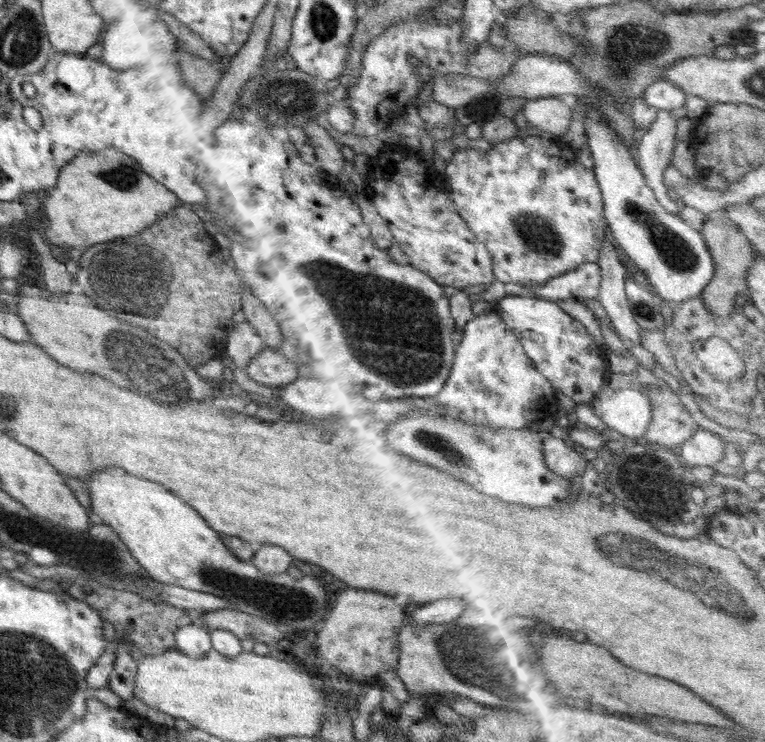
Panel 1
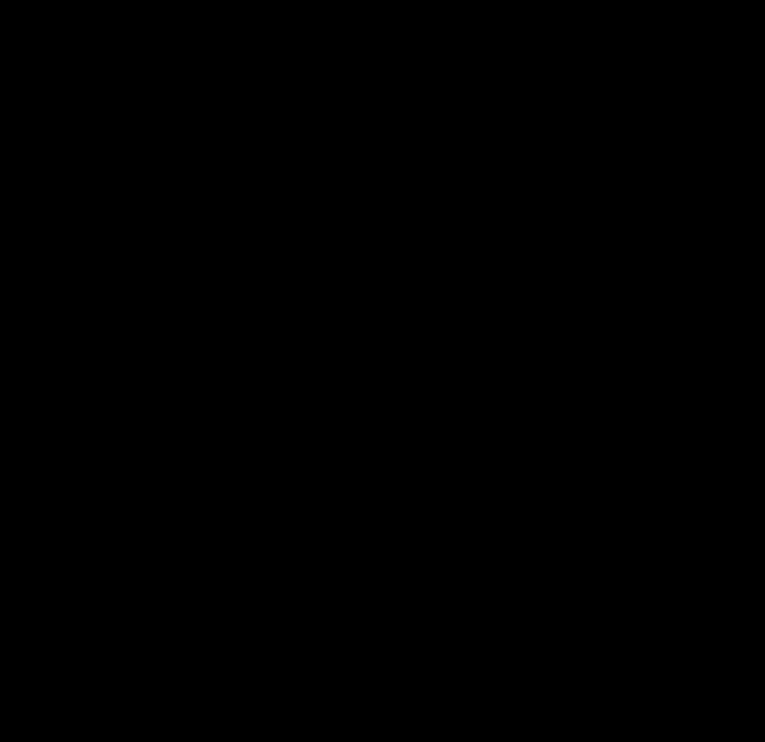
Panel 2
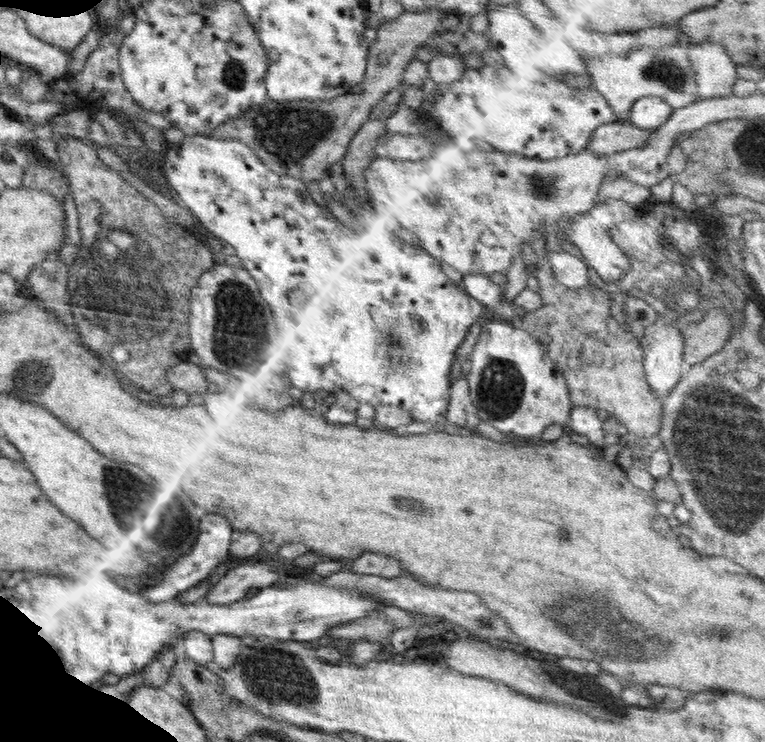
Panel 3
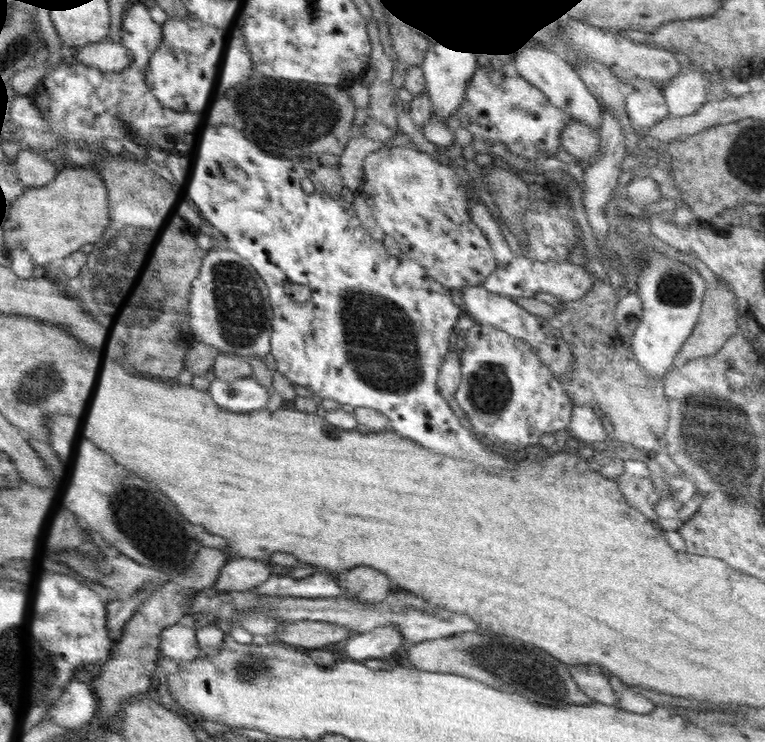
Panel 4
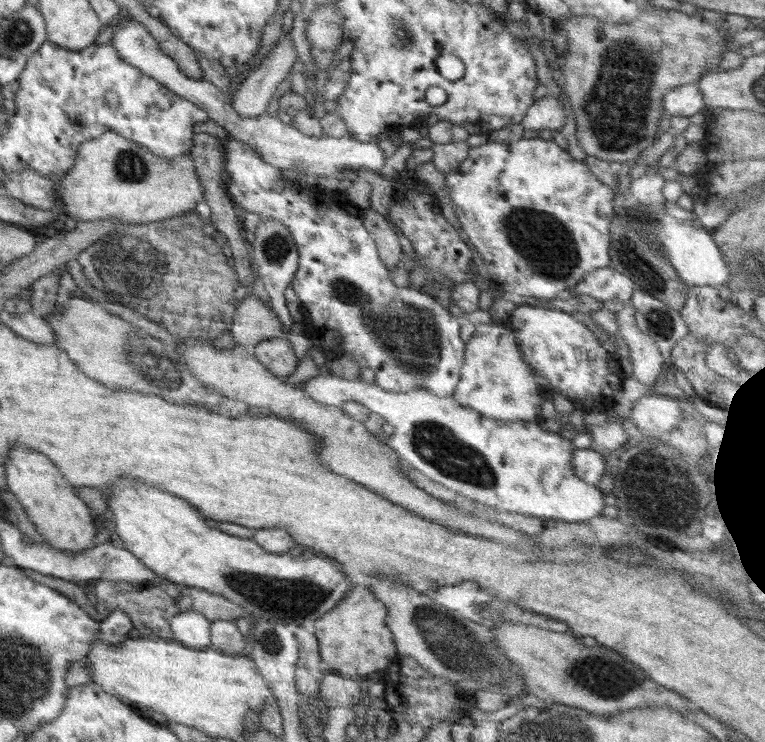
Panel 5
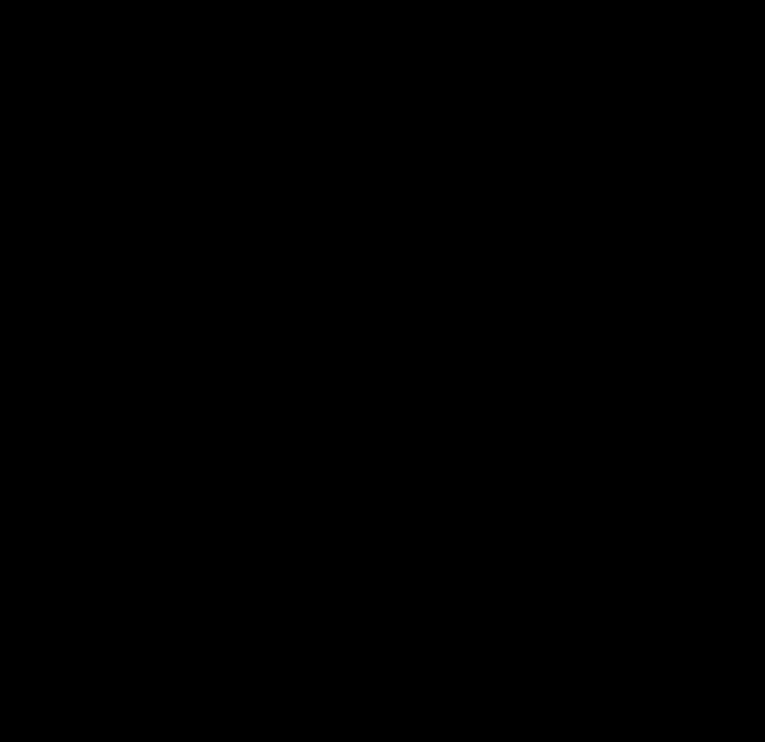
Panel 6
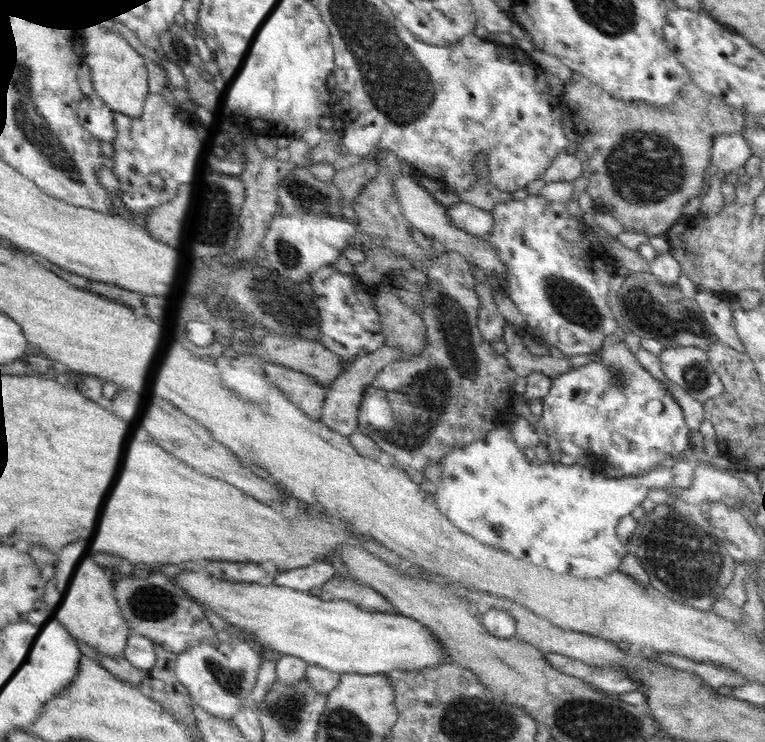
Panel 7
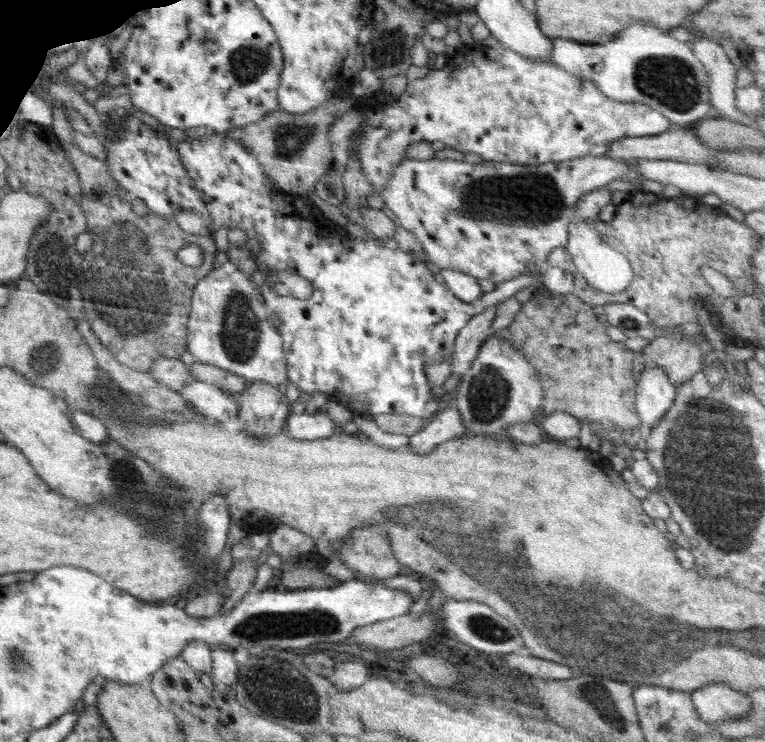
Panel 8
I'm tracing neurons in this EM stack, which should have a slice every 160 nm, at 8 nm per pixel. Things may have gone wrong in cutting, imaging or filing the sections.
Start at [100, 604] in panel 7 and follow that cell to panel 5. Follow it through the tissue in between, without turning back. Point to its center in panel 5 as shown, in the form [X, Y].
[61, 518]

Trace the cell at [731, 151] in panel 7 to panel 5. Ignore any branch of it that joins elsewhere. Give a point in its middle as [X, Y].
[686, 101]

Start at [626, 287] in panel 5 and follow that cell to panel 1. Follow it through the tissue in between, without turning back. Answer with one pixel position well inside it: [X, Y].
[584, 283]

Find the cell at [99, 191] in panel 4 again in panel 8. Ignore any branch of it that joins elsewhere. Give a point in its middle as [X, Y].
[0, 252]

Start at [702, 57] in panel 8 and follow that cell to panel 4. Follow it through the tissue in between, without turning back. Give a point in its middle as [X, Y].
[685, 94]

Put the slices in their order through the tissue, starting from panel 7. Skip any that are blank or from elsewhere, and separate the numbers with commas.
7, 5, 1, 4, 3, 8

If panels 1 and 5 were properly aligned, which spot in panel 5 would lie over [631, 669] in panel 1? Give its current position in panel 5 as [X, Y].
[636, 677]

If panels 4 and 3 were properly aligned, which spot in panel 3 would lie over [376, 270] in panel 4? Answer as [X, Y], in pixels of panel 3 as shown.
[392, 266]

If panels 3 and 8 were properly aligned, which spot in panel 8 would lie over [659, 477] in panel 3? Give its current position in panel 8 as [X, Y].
[654, 483]

